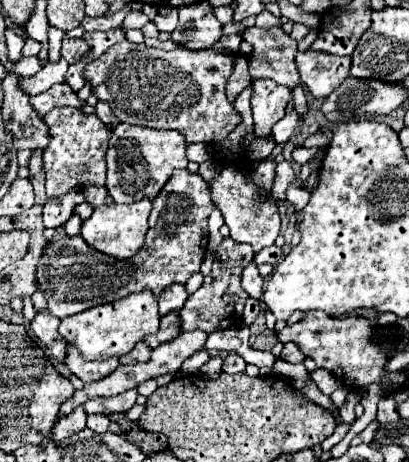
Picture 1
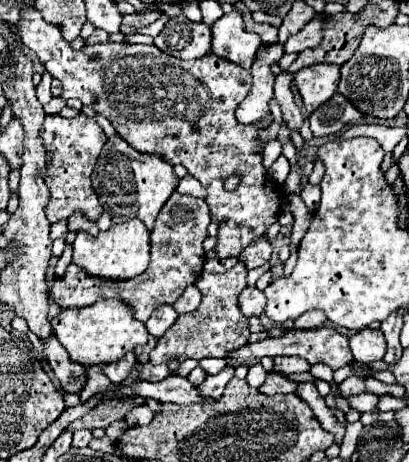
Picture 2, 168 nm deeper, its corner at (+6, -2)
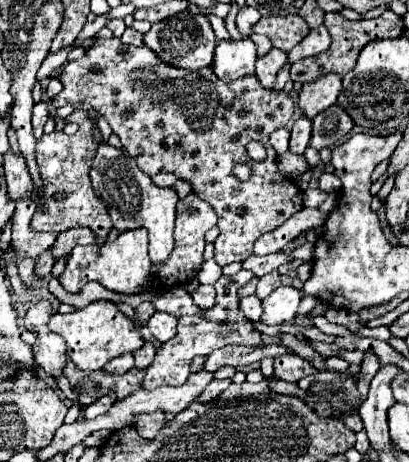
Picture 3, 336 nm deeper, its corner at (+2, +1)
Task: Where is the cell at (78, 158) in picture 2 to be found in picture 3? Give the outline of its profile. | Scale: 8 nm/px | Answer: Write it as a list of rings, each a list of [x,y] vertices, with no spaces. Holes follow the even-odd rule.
[[[75,109],[69,117],[63,119],[65,123],[77,123],[79,131],[75,135],[67,135],[65,131],[53,131],[45,133],[37,141],[37,165],[39,173],[45,185],[45,213],[35,213],[31,227],[35,231],[67,231],[71,227],[89,227],[99,237],[99,245],[105,243],[107,233],[111,231],[113,223],[107,213],[107,207],[97,199],[93,193],[93,185],[89,179],[89,163],[93,161],[93,155],[97,153],[97,147],[103,143],[103,135],[97,127],[97,123],[89,117],[87,111]]]

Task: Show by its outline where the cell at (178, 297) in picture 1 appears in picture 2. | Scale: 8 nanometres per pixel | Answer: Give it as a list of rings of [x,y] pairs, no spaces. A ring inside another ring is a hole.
[[[159,306],[151,314],[151,318],[145,322],[145,326],[147,326],[147,330],[149,330],[151,336],[161,338],[173,326],[175,320],[177,320],[177,312],[173,310],[173,306]]]

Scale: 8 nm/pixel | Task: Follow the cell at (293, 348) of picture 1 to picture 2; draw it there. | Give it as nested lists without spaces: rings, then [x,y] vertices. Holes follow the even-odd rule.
[[[275,358],[275,372],[279,374],[295,374],[295,372],[309,372],[311,364],[301,358]]]

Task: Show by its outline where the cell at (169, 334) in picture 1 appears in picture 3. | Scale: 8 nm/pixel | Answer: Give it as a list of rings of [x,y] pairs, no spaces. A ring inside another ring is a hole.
[[[145,341],[145,345],[133,353],[135,355],[135,365],[137,367],[149,367],[149,363],[155,357],[155,345],[151,341]]]

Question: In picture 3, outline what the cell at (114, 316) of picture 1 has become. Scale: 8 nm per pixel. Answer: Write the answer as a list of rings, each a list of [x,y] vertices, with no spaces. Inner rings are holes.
[[[93,301],[83,309],[77,309],[73,313],[61,315],[55,313],[49,321],[51,331],[59,333],[67,341],[67,355],[69,359],[79,367],[79,369],[103,369],[105,363],[115,359],[117,355],[123,353],[133,353],[143,347],[143,337],[141,337],[141,325],[127,317],[125,313],[119,311],[119,307],[111,301]]]

